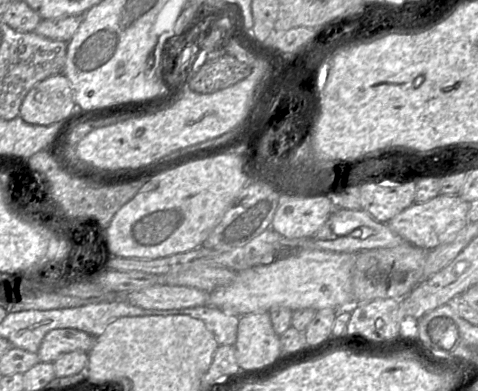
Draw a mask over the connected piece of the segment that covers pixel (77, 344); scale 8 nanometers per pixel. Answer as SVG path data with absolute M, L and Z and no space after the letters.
M54 329L43 338L37 355L40 362L54 363L61 355L72 351L89 352L95 338L78 329Z

